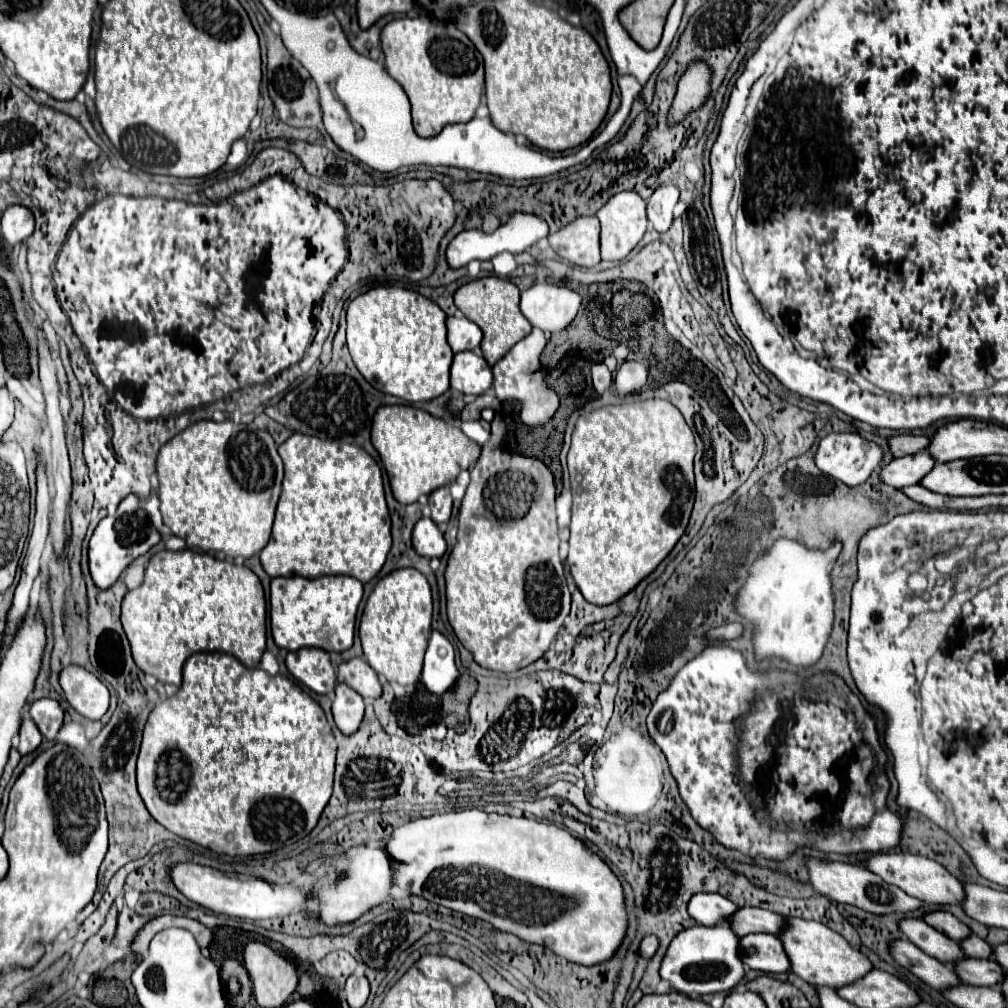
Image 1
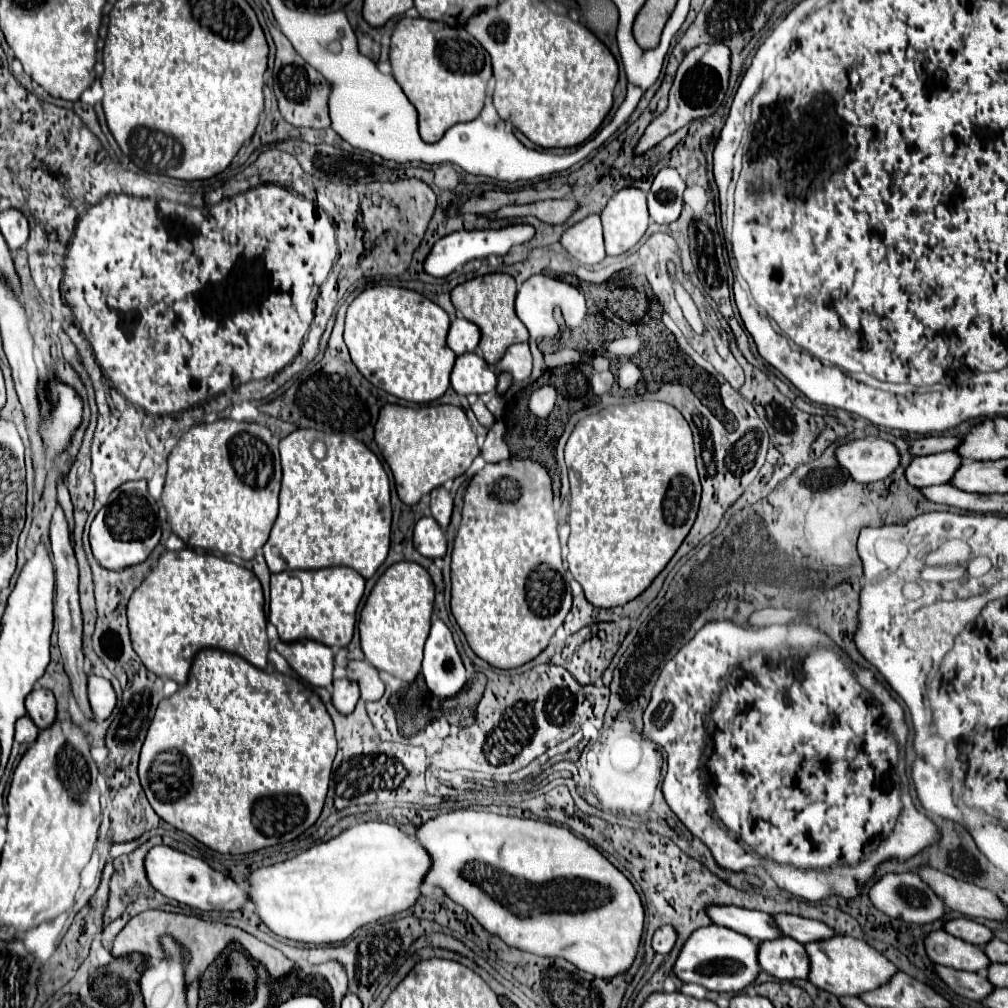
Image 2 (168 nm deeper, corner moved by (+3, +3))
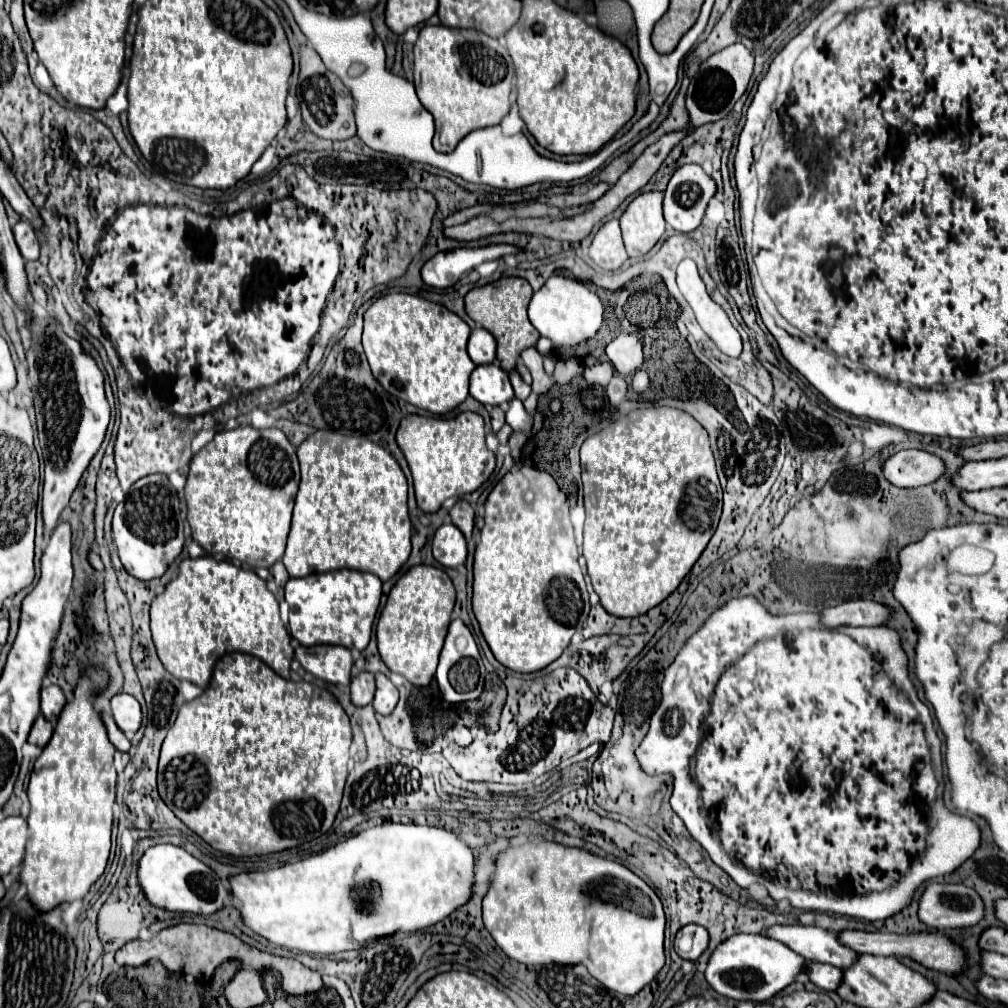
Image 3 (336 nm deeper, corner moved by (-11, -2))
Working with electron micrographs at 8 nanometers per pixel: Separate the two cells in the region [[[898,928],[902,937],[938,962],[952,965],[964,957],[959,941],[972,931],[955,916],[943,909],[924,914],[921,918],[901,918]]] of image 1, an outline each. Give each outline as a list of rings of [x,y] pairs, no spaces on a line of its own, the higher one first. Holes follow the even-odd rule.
[[[943,909],[924,914],[922,920],[935,928],[935,930],[946,934],[948,938],[956,940],[956,942],[964,940],[964,938],[970,937],[970,934],[972,934],[966,924],[955,918],[952,913]]]
[[[901,918],[898,920],[898,928],[902,937],[915,944],[929,957],[936,958],[938,962],[952,965],[964,957],[959,942],[935,930],[921,918]]]

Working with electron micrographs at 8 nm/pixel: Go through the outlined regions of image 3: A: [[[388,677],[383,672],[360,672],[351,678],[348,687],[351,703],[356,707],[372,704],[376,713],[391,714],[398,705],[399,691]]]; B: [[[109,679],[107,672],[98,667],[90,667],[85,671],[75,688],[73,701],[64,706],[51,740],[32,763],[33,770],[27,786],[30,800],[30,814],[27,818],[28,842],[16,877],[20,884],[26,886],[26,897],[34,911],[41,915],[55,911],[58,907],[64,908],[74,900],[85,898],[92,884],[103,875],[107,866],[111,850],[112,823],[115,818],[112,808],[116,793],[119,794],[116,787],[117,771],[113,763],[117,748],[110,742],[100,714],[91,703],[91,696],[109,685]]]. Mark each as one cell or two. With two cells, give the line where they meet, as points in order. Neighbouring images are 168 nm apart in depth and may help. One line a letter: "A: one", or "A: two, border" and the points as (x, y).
A: two, border (375, 674), (374, 695), (371, 703)
B: one

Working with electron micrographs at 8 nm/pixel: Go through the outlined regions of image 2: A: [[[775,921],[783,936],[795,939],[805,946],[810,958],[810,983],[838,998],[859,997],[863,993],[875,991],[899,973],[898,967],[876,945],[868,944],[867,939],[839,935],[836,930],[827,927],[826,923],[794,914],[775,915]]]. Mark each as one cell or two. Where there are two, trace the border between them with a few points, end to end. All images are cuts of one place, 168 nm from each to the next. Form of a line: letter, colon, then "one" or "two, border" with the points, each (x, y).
A: two, border (838, 935), (809, 942), (805, 946)

